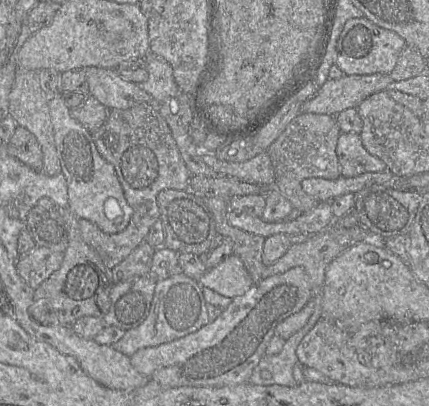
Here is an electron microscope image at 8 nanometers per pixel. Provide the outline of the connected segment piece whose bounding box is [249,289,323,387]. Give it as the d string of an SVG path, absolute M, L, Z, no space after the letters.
M313 289L314 311L306 325L293 334L285 342L281 352L277 355L265 354L255 367L249 382L256 385L281 385L294 387L299 383L293 377L293 367L298 363L296 349L304 336L321 318L323 296Z

